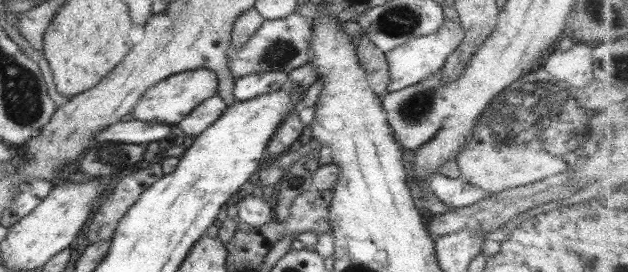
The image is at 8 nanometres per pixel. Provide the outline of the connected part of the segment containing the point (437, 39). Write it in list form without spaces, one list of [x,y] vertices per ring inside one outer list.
[[[445,18],[445,21],[437,33],[422,37],[413,38],[395,48],[394,51],[386,54],[387,63],[389,63],[389,74],[391,82],[387,86],[387,93],[393,91],[399,92],[399,89],[419,84],[424,79],[429,79],[432,75],[439,74],[444,67],[445,61],[457,49],[466,33],[461,27],[460,21],[451,21]]]

